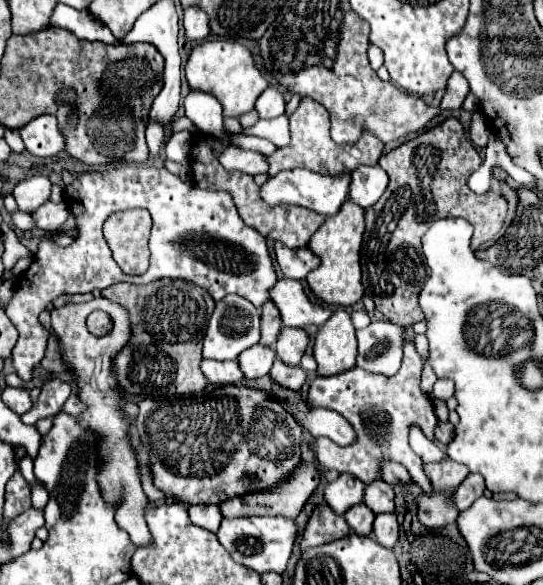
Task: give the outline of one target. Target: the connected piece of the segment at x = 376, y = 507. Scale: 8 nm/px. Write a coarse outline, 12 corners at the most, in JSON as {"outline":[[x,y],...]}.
{"outline":[[380,477],[364,489],[374,513],[394,511],[394,491]]}

